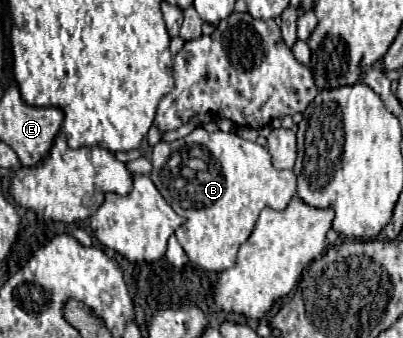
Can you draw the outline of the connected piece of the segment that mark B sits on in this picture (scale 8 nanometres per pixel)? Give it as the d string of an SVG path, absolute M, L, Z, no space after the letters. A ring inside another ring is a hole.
M202 127L172 143L156 143L150 177L172 209L186 213L186 223L174 235L188 259L206 271L230 269L236 263L238 247L250 237L260 211L264 207L284 209L296 193L296 175L276 169L266 147L236 133L208 133ZM192 157L202 159L206 169L194 171L186 167L184 161Z

